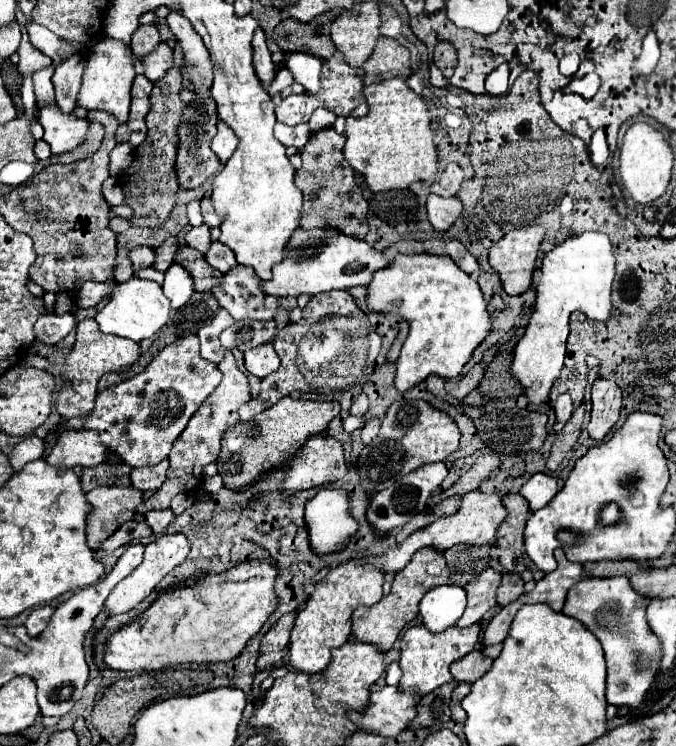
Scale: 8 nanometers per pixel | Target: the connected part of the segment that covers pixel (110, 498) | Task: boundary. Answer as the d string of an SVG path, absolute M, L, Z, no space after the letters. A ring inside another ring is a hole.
M98 486L86 494L86 500L92 504L86 518L86 536L88 546L96 550L102 540L134 518L136 506L142 502L142 492L132 486Z

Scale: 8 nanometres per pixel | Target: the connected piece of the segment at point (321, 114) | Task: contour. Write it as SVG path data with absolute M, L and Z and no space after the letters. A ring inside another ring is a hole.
M318 108L318 110L312 114L308 126L310 126L312 132L316 132L316 130L322 130L322 128L330 128L330 126L334 124L334 120L336 120L334 112L330 112L328 108Z

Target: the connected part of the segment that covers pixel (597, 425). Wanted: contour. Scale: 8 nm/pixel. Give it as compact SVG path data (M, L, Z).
M598 378L592 386L592 412L588 422L588 434L594 440L604 440L618 420L622 408L622 390L614 380Z

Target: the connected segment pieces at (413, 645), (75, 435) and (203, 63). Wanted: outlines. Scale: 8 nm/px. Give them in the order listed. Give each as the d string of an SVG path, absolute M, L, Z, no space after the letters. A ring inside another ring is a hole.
M472 624L468 628L460 628L460 626L452 626L444 632L430 632L426 626L412 626L404 632L402 640L400 640L400 668L402 668L402 678L400 678L400 684L398 684L398 690L400 692L406 692L406 690L412 690L420 696L424 694L430 694L432 690L436 690L438 686L442 684L448 684L452 682L452 674L448 670L448 666L462 658L464 654L468 654L476 642L478 642L478 636L480 636L480 624Z
M66 430L60 434L46 462L60 470L74 468L74 466L92 468L104 460L104 454L106 454L106 448L98 442L98 432Z
M170 10L166 16L166 24L176 34L184 50L184 62L188 68L188 76L194 84L194 92L204 96L212 86L212 64L210 64L210 54L202 44L202 38L194 32L192 24L184 18L180 10Z

